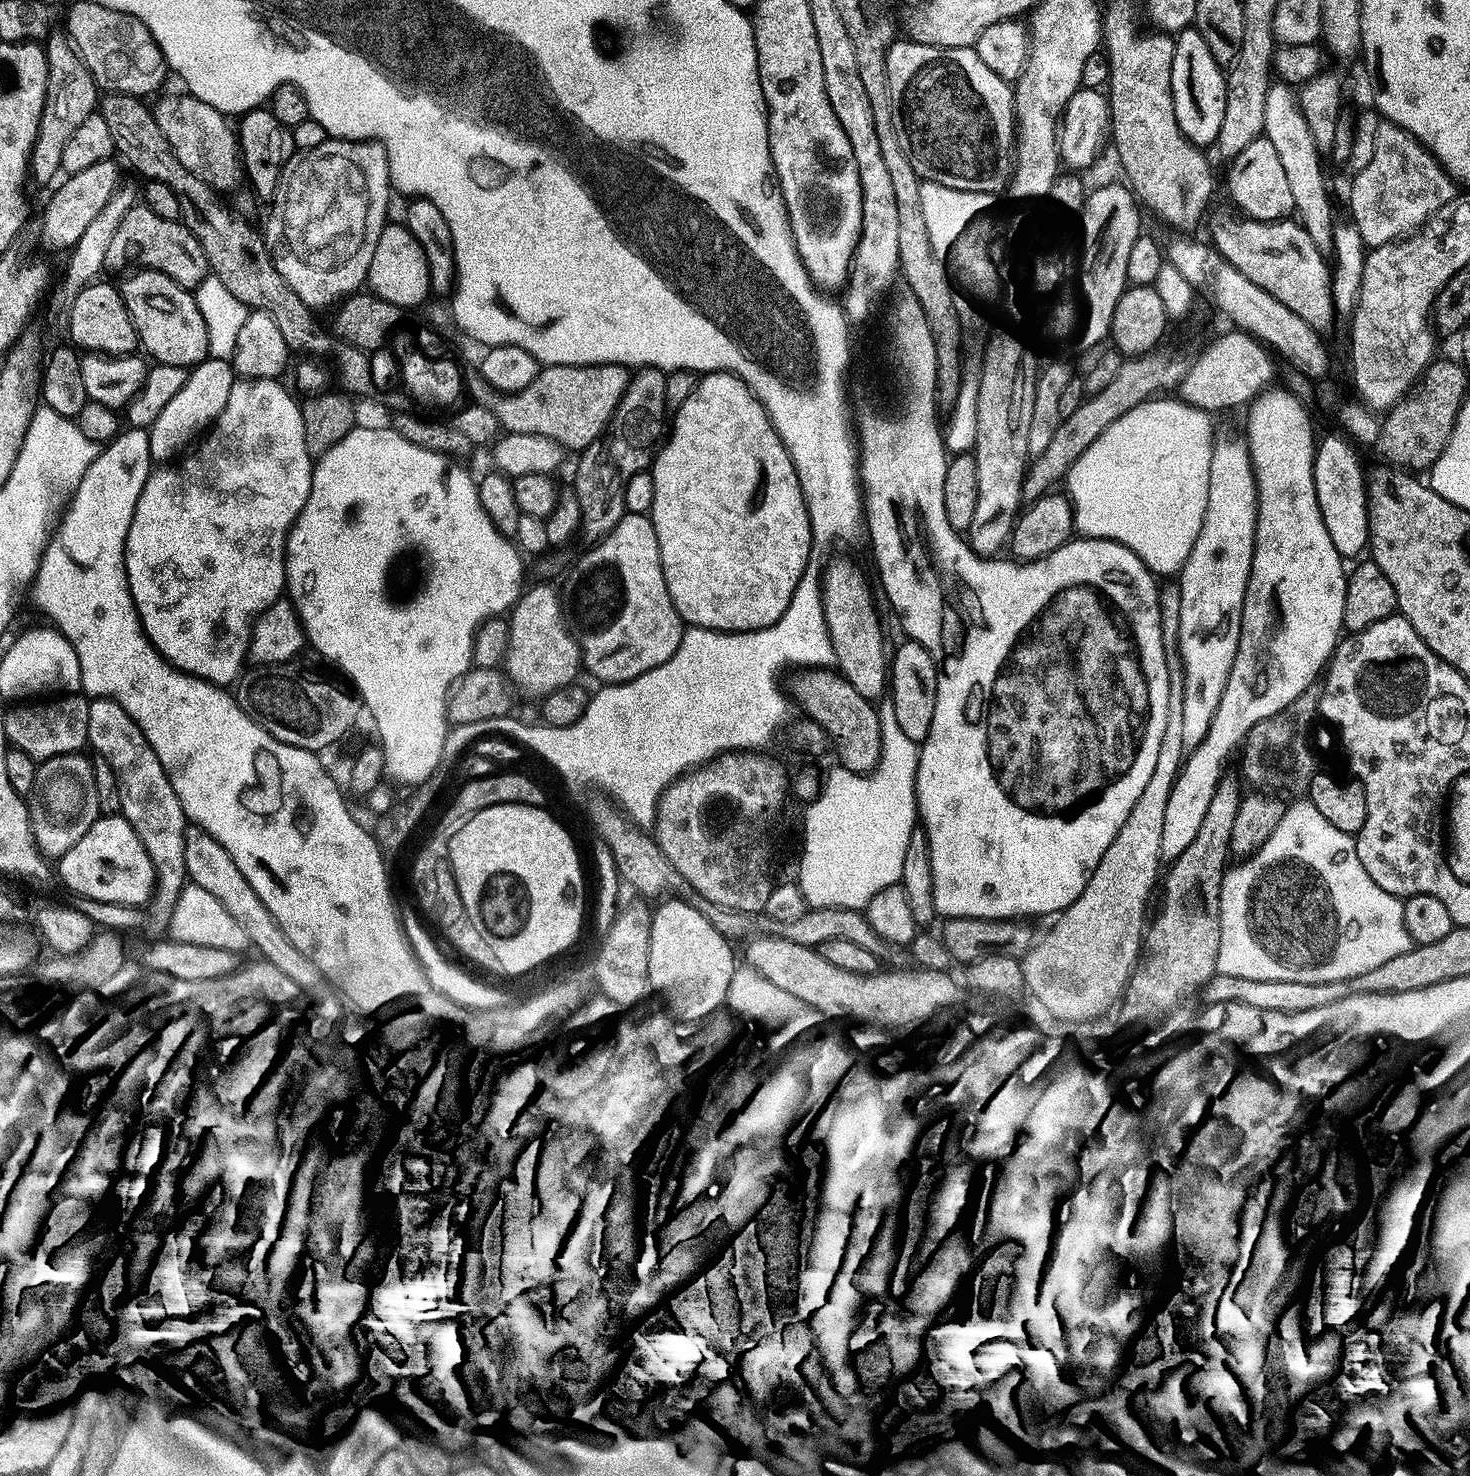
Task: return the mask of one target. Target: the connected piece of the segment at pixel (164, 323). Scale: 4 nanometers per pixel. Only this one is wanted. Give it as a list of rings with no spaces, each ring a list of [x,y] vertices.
[[[149,270],[137,272],[139,272],[137,276],[130,277],[125,284],[121,283],[119,290],[124,295],[124,301],[130,310],[130,318],[134,322],[136,333],[140,335],[143,351],[148,351],[157,365],[180,367],[187,370],[192,370],[209,359],[211,342],[208,337],[207,322],[203,317],[202,310],[199,309],[199,302],[195,295],[176,284],[165,273]]]

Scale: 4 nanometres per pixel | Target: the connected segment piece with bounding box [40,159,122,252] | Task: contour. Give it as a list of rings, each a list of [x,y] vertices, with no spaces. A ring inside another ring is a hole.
[[[115,159],[98,162],[98,166],[90,166],[90,170],[82,170],[82,174],[68,176],[65,184],[52,196],[48,209],[44,212],[44,225],[40,228],[40,236],[44,244],[54,251],[60,252],[63,248],[72,250],[82,238],[94,218],[105,209],[106,204],[121,187],[121,165]]]

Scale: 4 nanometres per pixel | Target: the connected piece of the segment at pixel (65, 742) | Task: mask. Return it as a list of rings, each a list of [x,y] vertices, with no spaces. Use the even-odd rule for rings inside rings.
[[[83,695],[63,697],[64,700],[46,704],[40,708],[34,706],[20,712],[12,712],[2,723],[2,729],[6,733],[7,741],[17,750],[26,753],[35,762],[53,760],[55,757],[71,756],[83,751],[87,747],[88,741],[88,722],[90,722],[90,703],[91,701]]]

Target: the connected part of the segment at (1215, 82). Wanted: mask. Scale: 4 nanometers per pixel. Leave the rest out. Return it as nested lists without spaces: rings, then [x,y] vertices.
[[[1196,28],[1179,33],[1172,71],[1174,114],[1184,137],[1201,150],[1211,149],[1217,143],[1226,117],[1227,90],[1225,69],[1215,60],[1202,33]]]

